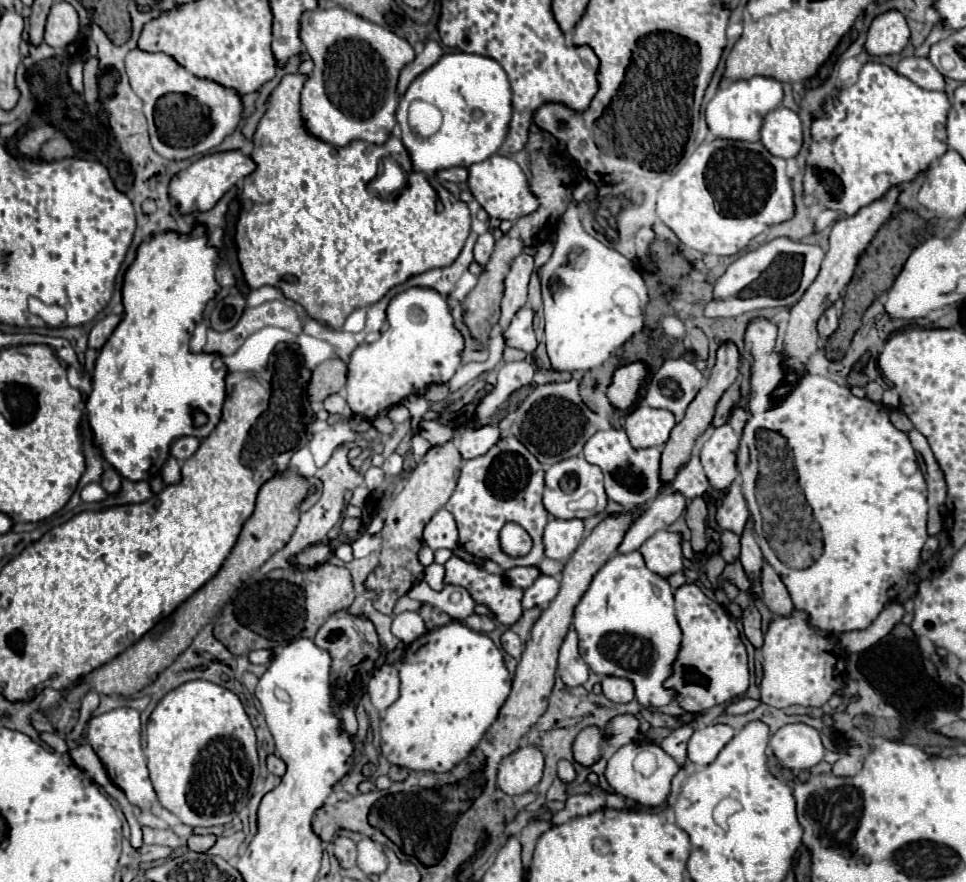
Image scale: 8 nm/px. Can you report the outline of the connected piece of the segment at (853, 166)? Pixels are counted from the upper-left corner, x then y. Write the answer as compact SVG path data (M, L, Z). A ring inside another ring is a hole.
M865 63L859 71L857 83L853 83L849 89L839 89L835 99L825 101L823 111L825 117L817 115L811 123L813 141L805 167L805 185L813 185L813 197L821 209L855 215L861 207L883 197L889 187L905 183L925 171L947 151L945 119L949 111L949 99L945 91L921 89L907 77L881 63Z

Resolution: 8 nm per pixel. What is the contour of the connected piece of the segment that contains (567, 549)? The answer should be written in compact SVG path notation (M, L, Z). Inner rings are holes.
M551 519L543 533L545 557L565 563L573 555L581 539L583 539L583 521L581 519L571 519L571 521Z

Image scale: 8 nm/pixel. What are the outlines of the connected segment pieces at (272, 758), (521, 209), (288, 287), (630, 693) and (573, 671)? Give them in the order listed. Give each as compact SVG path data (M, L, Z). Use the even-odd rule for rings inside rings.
M269 755L269 757L267 757L267 769L269 769L269 773L273 773L273 775L277 775L277 777L283 777L283 773L285 773L285 763L283 763L277 755Z
M491 155L487 161L481 161L479 165L471 165L469 169L469 191L473 197L479 201L479 205L489 213L489 217L495 219L507 219L507 221L517 221L523 215L533 213L539 207L537 197L529 191L529 183L521 167L505 155Z
M295 73L295 75L285 75L281 79L281 83L273 89L273 93L269 95L269 101L267 101L267 109L257 125L257 131L253 135L253 153L251 153L251 159L255 161L257 169L245 177L245 183L243 183L243 191L241 191L241 215L239 215L239 221L237 221L237 229L235 229L235 245L237 245L237 259L239 259L239 265L241 265L241 271L243 271L243 277L245 277L245 283L249 285L249 289L259 289L259 287L265 287L265 285L271 285L271 287L277 287L283 291L283 295L295 303L299 303L305 313L311 317L311 319L317 319L321 323L325 323L327 327L331 329L341 329L343 327L343 321L347 319L347 315L359 307L367 307L367 305L373 305L377 303L389 289L393 289L395 285L401 285L405 283L409 277L413 275L419 275L419 273L425 273L429 269L435 269L435 267L447 267L451 265L459 251L463 249L463 243L469 235L469 229L471 229L471 217L469 217L469 209L463 201L451 197L449 193L447 195L441 195L437 193L431 183L429 183L429 177L425 173L415 173L411 169L411 157L407 153L407 149L403 147L403 143L397 139L397 137L389 137L383 145L375 145L375 143L367 143L367 141L351 141L349 145L337 149L325 141L319 141L315 137L311 137L305 127L303 127L303 119L299 115L299 93L303 89L303 81L305 77ZM389 153L399 153L399 163L405 163L405 173L407 173L407 183L405 187L391 195L389 199L381 199L377 195L373 195L371 191L367 191L367 185L375 179L377 175L377 163L381 161L381 157L387 157Z
M603 677L603 695L613 703L629 703L635 699L635 685L623 677Z
M571 629L561 645L559 651L559 667L557 673L561 675L563 683L567 687L577 687L583 685L589 677L589 667L583 661L583 657L577 651L577 633Z

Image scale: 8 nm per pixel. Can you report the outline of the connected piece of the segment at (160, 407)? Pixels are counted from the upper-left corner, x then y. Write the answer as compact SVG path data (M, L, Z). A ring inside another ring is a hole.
M195 227L191 235L159 233L151 241L141 243L137 249L135 263L125 273L123 283L123 305L125 313L113 335L99 349L95 361L95 371L91 379L91 395L85 405L89 411L89 425L93 431L93 441L99 447L103 459L129 481L153 479L161 473L167 457L169 443L183 435L195 435L205 439L219 423L221 407L225 401L225 377L227 367L215 367L219 353L193 353L189 349L191 333L203 315L209 299L215 297L219 285L215 281L217 251L207 245L207 235L203 227ZM201 409L209 421L203 427L193 427L191 413Z

